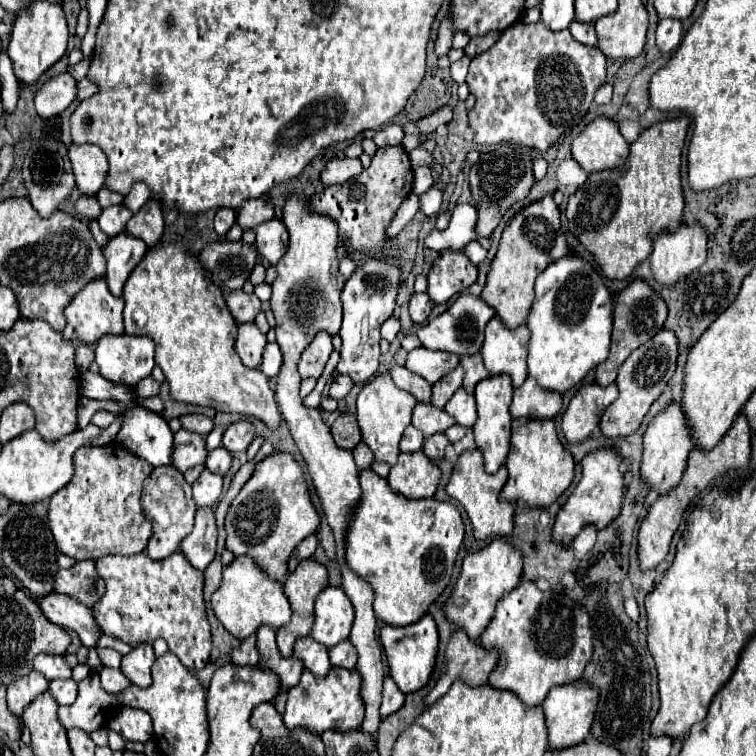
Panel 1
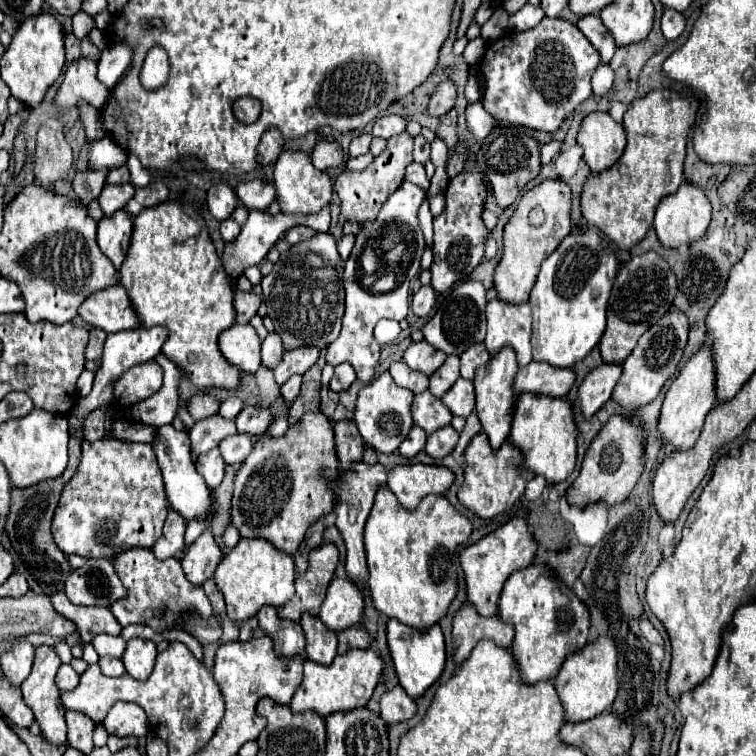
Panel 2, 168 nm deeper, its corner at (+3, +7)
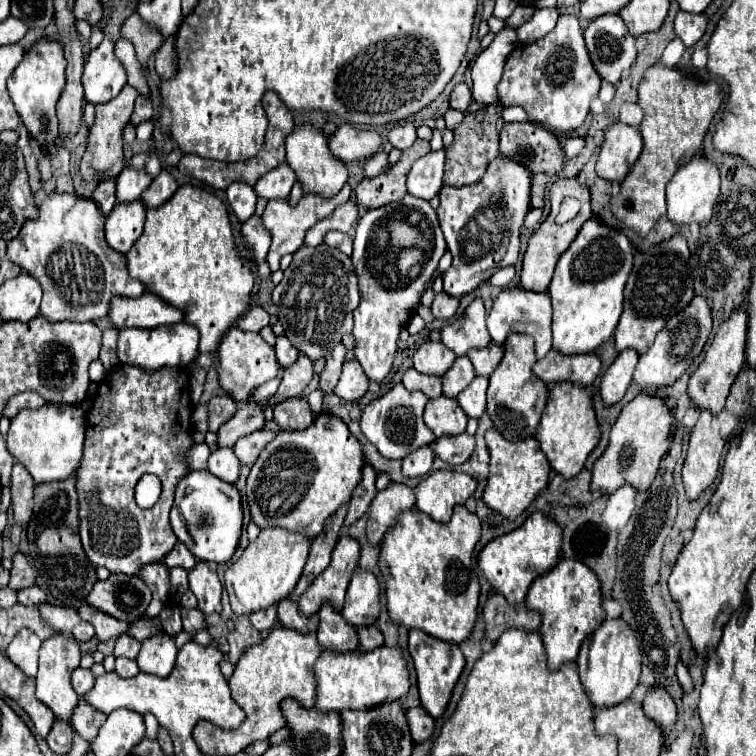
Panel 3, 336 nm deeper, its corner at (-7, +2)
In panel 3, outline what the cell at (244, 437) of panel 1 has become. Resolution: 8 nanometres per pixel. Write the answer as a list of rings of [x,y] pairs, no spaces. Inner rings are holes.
[[[288,398],[274,408],[274,422],[282,430],[306,430],[314,422],[314,414],[306,398]]]

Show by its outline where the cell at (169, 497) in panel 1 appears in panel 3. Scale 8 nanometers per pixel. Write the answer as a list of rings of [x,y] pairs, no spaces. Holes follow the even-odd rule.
[[[178,542],[178,544],[172,548],[172,552],[166,554],[164,564],[166,564],[168,568],[180,566],[180,568],[184,568],[184,570],[190,572],[190,570],[196,566],[196,558],[192,558],[192,554],[188,554],[188,550],[184,550],[184,544]]]

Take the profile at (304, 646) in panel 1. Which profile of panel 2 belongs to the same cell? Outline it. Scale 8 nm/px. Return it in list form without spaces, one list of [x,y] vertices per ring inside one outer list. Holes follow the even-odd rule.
[[[310,613],[302,615],[300,625],[306,635],[306,657],[320,665],[330,665],[338,645],[336,633],[330,633],[326,627],[322,627],[322,621],[318,621],[318,617],[310,617]]]

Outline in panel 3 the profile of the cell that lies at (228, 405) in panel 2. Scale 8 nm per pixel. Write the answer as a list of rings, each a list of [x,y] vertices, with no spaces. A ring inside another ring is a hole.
[[[280,368],[280,374],[274,378],[274,380],[270,380],[270,382],[266,382],[264,386],[260,386],[260,390],[256,390],[256,396],[254,396],[254,400],[252,402],[262,402],[264,398],[268,398],[268,396],[272,396],[272,394],[276,394],[276,390],[278,390],[278,386],[280,386],[280,382],[282,382],[282,368]]]

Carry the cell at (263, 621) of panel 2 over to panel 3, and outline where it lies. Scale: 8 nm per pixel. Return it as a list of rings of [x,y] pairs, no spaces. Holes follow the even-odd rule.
[[[286,598],[286,600],[282,600],[282,602],[278,604],[278,620],[280,620],[280,624],[286,626],[286,628],[292,628],[292,630],[298,630],[298,632],[310,632],[310,622],[312,622],[312,618],[302,616],[302,614],[298,612],[296,600]]]

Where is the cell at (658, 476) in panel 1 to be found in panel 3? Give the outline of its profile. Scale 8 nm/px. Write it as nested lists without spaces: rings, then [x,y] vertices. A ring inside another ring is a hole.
[[[744,302],[740,308],[736,308],[730,314],[730,318],[724,322],[724,326],[718,328],[718,332],[706,352],[704,362],[690,376],[688,394],[698,408],[712,410],[712,414],[718,414],[718,410],[724,406],[730,386],[736,380],[736,376],[744,364],[744,358],[746,358],[746,332],[748,332],[748,306]]]

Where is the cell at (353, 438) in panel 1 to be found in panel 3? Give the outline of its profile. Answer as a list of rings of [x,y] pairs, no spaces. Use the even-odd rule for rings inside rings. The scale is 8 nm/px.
[[[366,464],[360,484],[354,488],[354,494],[352,494],[352,500],[350,500],[350,508],[348,508],[348,514],[344,518],[344,526],[350,526],[352,522],[356,522],[360,516],[366,514],[366,510],[370,508],[372,498],[376,496],[374,482],[376,482],[376,472],[372,470],[370,464]]]

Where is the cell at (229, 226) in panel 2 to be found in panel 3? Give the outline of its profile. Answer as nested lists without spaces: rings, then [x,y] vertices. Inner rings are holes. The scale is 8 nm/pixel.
[[[252,216],[242,224],[242,240],[248,244],[248,252],[252,256],[254,264],[260,264],[266,260],[268,246],[270,246],[270,232],[264,228],[262,220],[258,216]]]

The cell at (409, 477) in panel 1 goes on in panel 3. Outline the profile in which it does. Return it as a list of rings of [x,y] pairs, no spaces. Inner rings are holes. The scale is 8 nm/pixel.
[[[436,470],[430,472],[422,482],[414,488],[416,508],[436,522],[448,522],[454,506],[464,504],[476,490],[478,482],[454,470]]]

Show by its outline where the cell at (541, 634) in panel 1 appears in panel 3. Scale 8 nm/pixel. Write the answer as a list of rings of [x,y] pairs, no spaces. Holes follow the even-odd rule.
[[[572,558],[560,560],[548,574],[536,578],[536,582],[528,590],[526,604],[530,610],[542,614],[540,634],[548,652],[550,670],[558,670],[560,664],[576,660],[582,640],[596,628],[600,628],[600,622],[604,622],[598,576],[594,570],[584,566],[584,562]]]

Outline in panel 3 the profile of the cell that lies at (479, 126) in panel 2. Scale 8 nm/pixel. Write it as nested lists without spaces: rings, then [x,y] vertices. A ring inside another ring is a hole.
[[[514,104],[514,106],[504,106],[502,108],[502,118],[504,118],[504,122],[522,122],[522,120],[528,120],[528,116],[526,116],[526,110],[522,108],[522,106],[518,106],[518,104]]]

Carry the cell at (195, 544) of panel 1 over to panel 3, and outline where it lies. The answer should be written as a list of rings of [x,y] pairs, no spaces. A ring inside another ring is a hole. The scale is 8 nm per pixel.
[[[198,562],[196,568],[188,574],[188,582],[190,582],[190,590],[198,598],[198,608],[204,614],[222,612],[222,602],[220,602],[222,584],[212,566]]]

